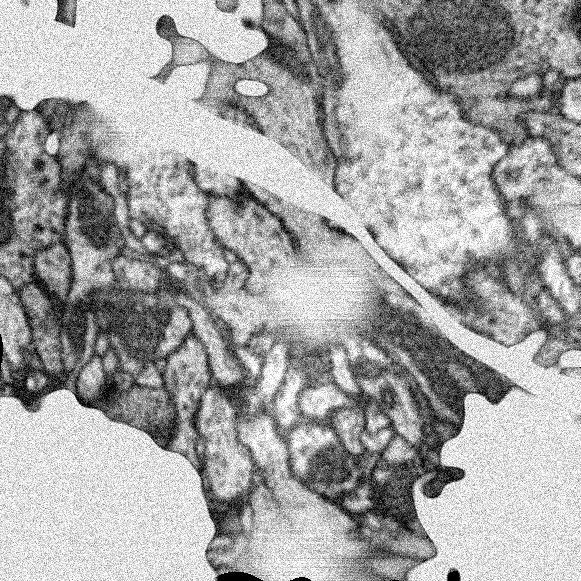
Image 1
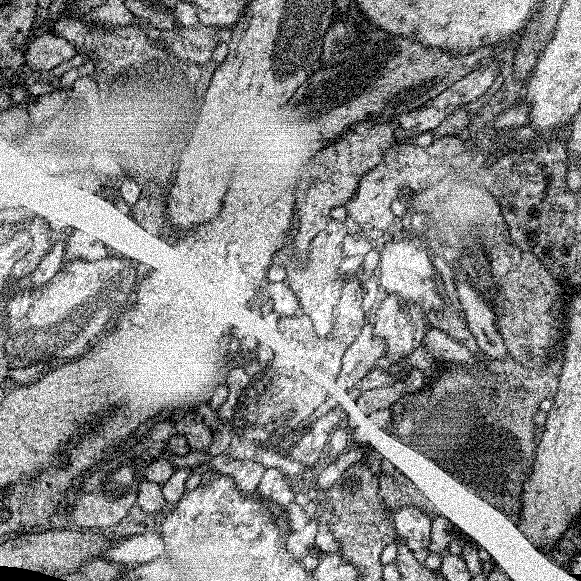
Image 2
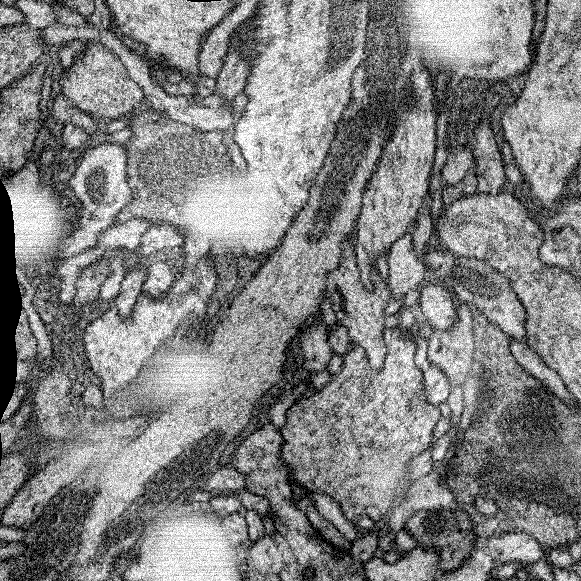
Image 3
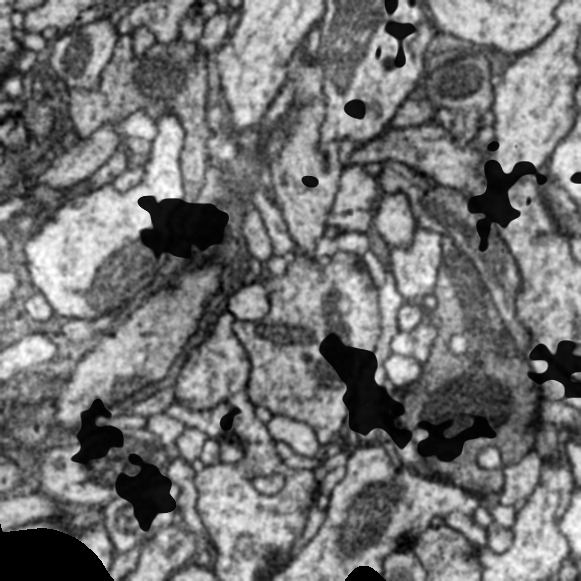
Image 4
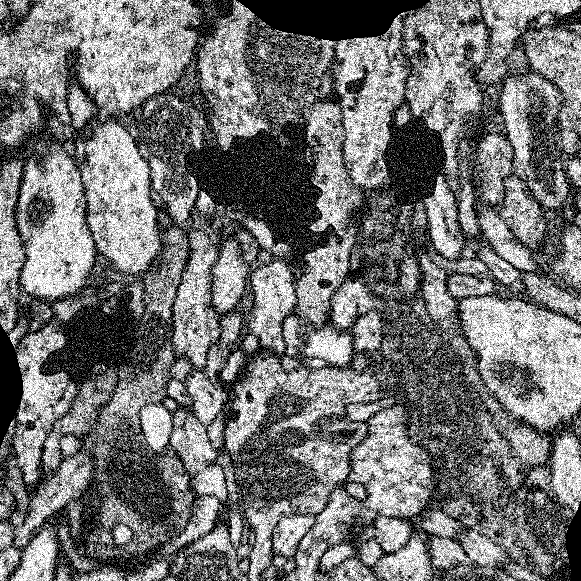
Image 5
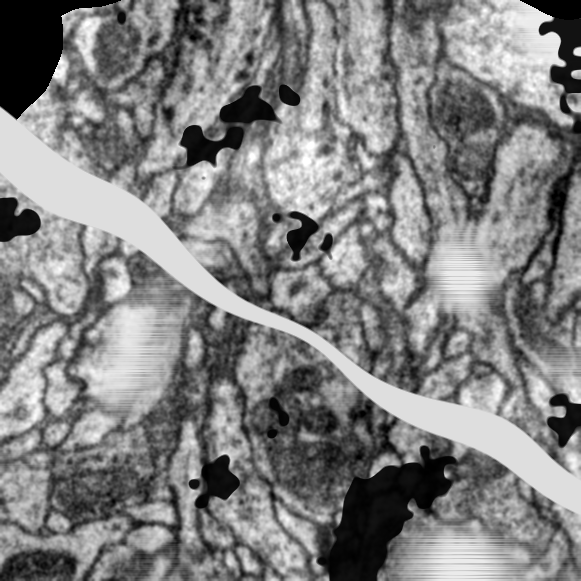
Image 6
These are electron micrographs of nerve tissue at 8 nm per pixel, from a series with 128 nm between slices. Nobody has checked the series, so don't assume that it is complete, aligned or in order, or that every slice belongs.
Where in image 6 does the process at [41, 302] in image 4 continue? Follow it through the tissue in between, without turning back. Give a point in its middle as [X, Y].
[54, 432]

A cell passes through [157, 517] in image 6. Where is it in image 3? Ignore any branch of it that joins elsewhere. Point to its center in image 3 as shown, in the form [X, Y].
[256, 503]

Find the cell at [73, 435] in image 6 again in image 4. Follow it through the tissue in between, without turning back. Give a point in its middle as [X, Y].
[34, 348]

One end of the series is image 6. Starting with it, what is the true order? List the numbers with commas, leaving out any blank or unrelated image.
6, 5, 4, 3, 2, 1

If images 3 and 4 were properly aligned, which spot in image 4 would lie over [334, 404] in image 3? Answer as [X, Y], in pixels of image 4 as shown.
[287, 320]

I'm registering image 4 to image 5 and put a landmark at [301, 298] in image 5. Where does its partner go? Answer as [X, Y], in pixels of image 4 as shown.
[312, 196]

